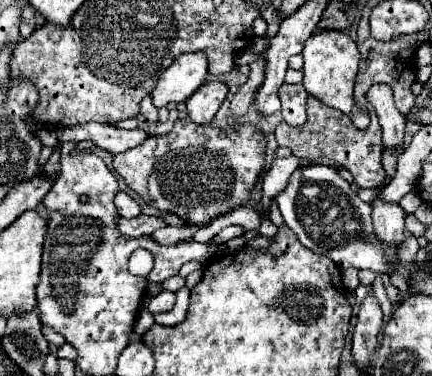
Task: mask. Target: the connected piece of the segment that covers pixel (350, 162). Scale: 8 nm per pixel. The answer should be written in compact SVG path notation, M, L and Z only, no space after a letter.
M313 95L307 97L307 121L301 127L293 127L287 123L279 123L275 129L275 137L279 147L289 147L295 157L303 157L309 163L319 163L319 165L333 165L333 167L343 167L347 169L355 183L361 189L373 189L379 183L385 181L385 171L381 164L383 154L382 131L378 117L370 108L371 123L367 129L357 129L351 121L349 115L327 107Z

